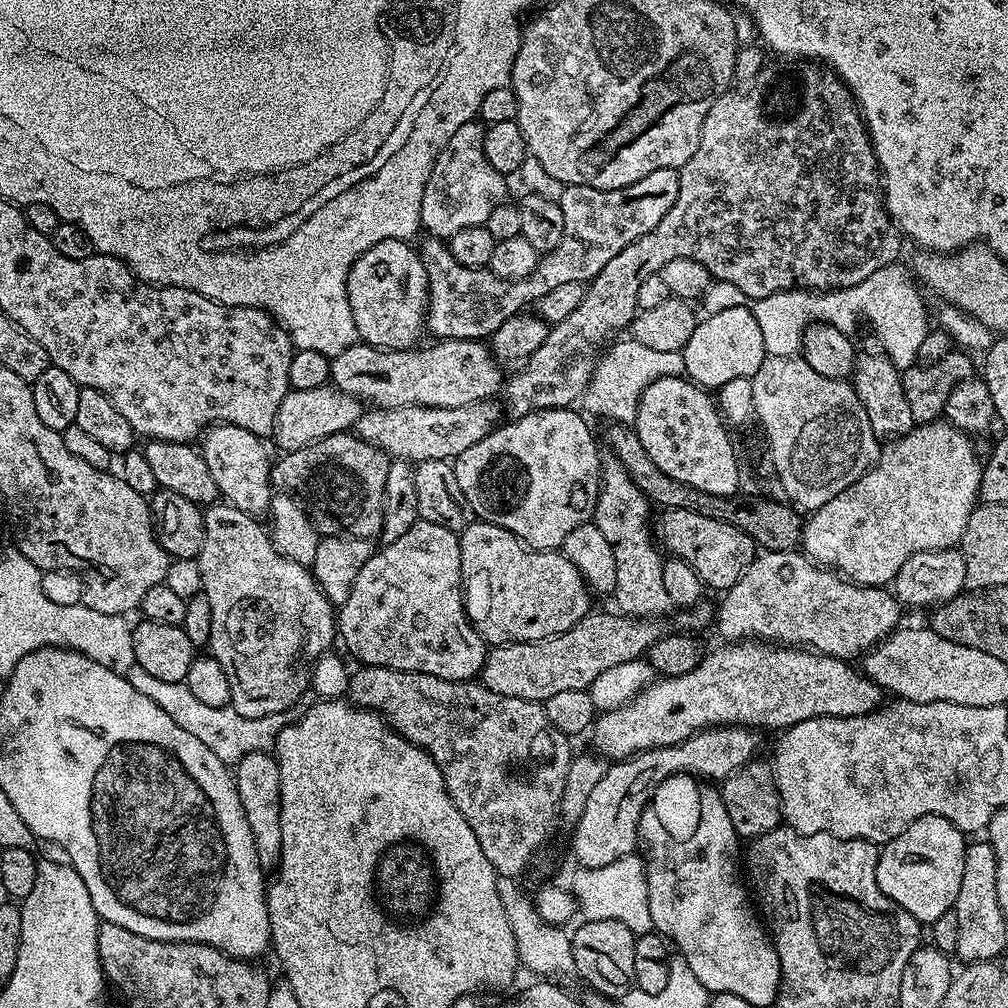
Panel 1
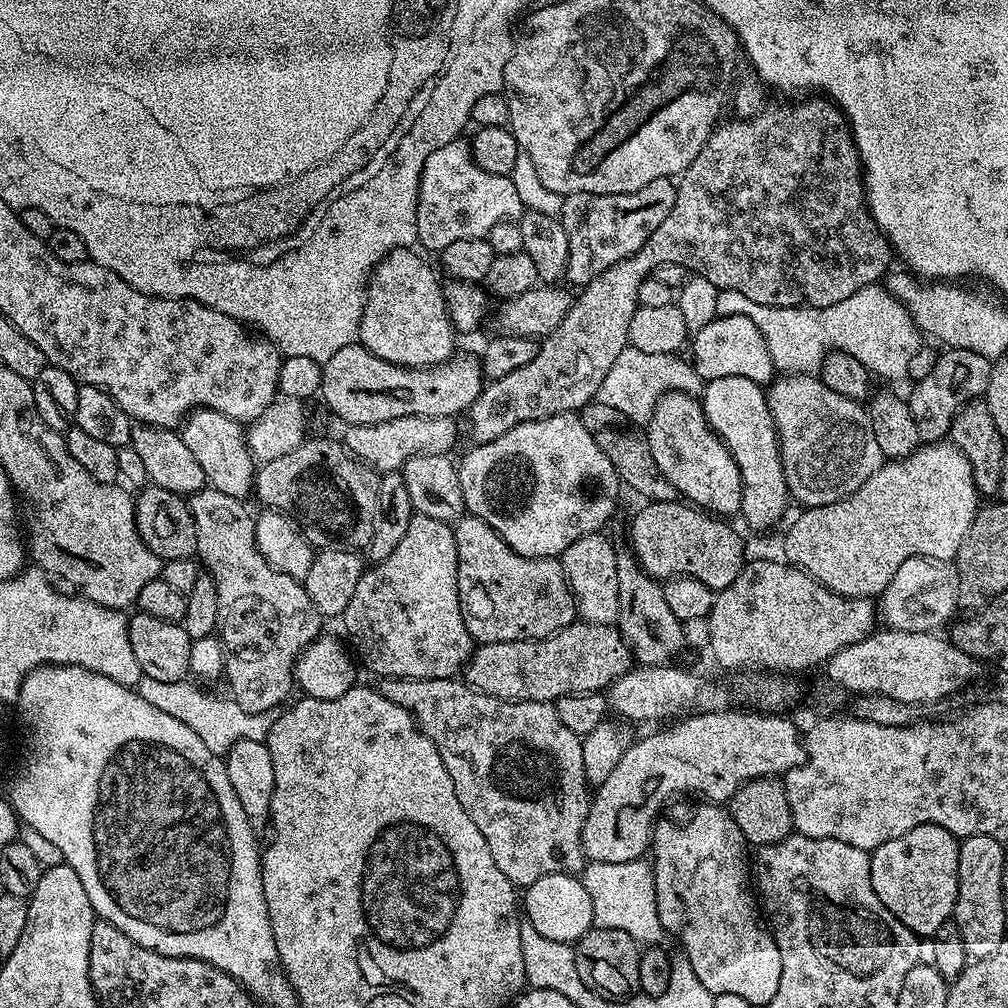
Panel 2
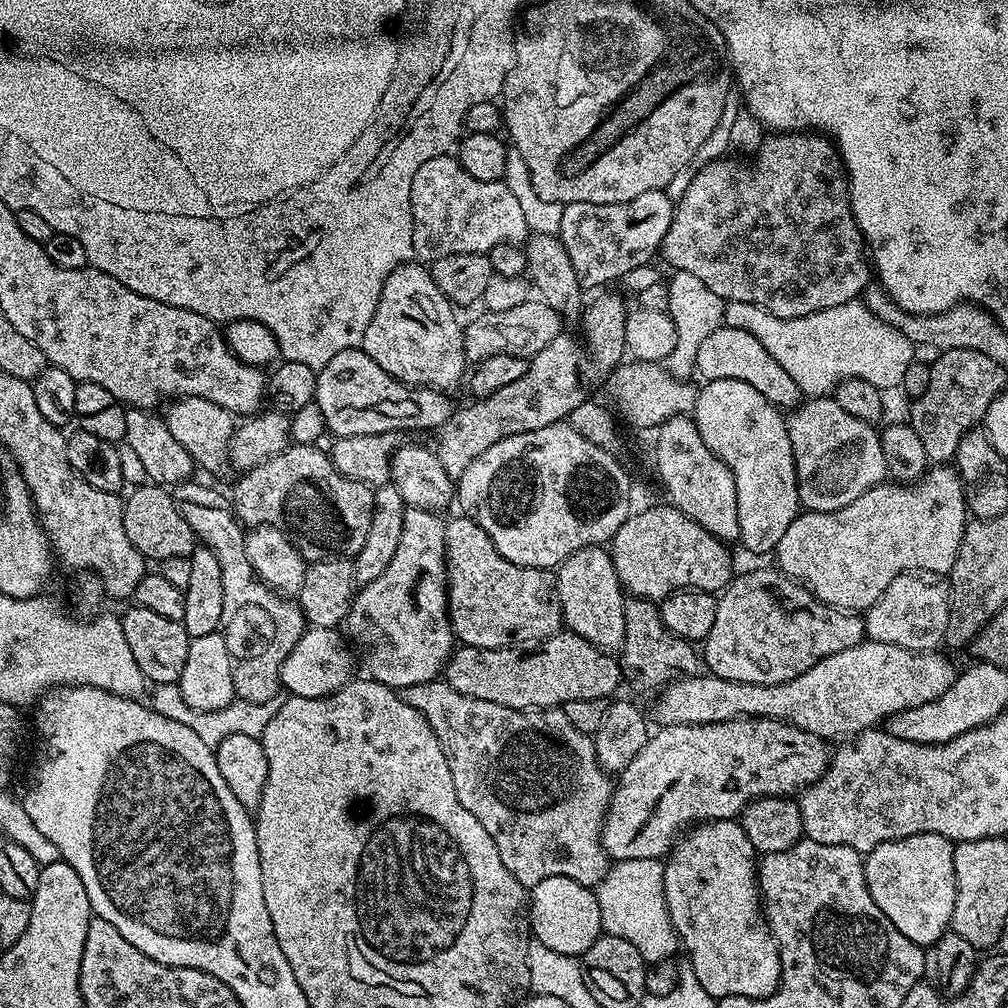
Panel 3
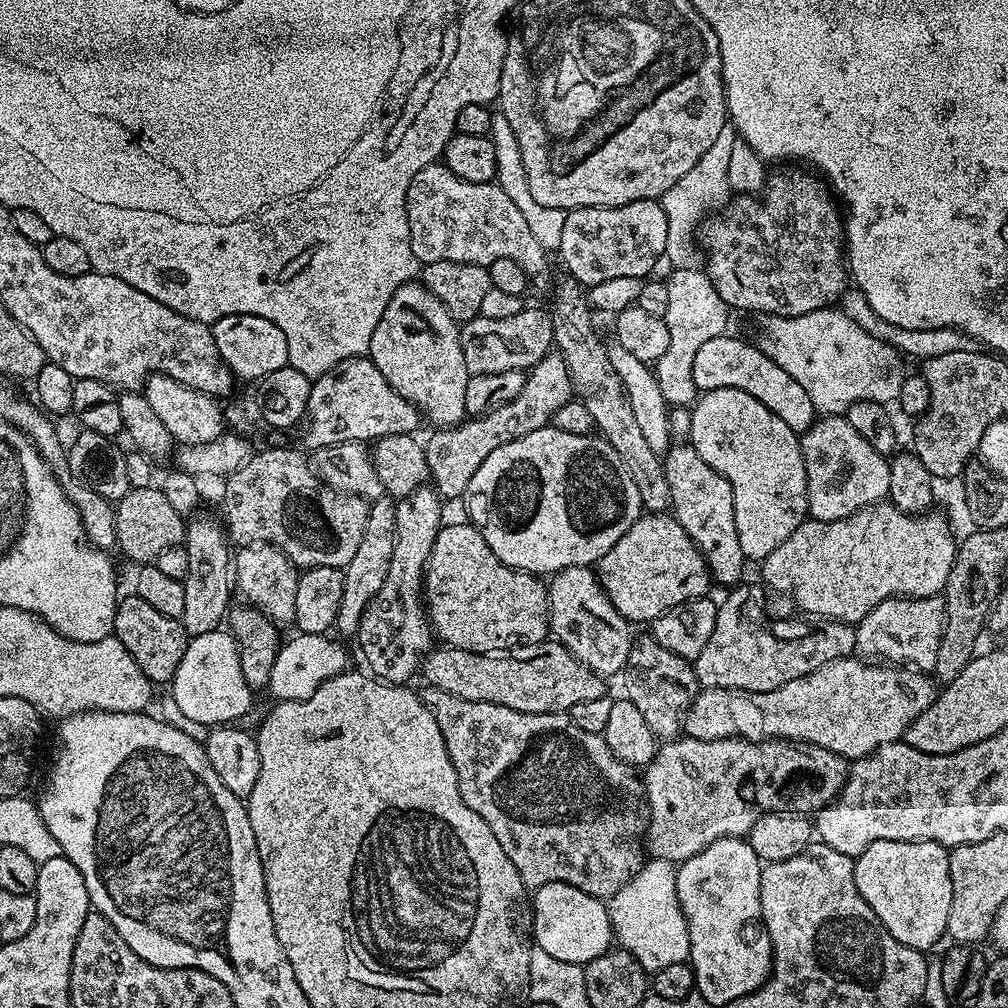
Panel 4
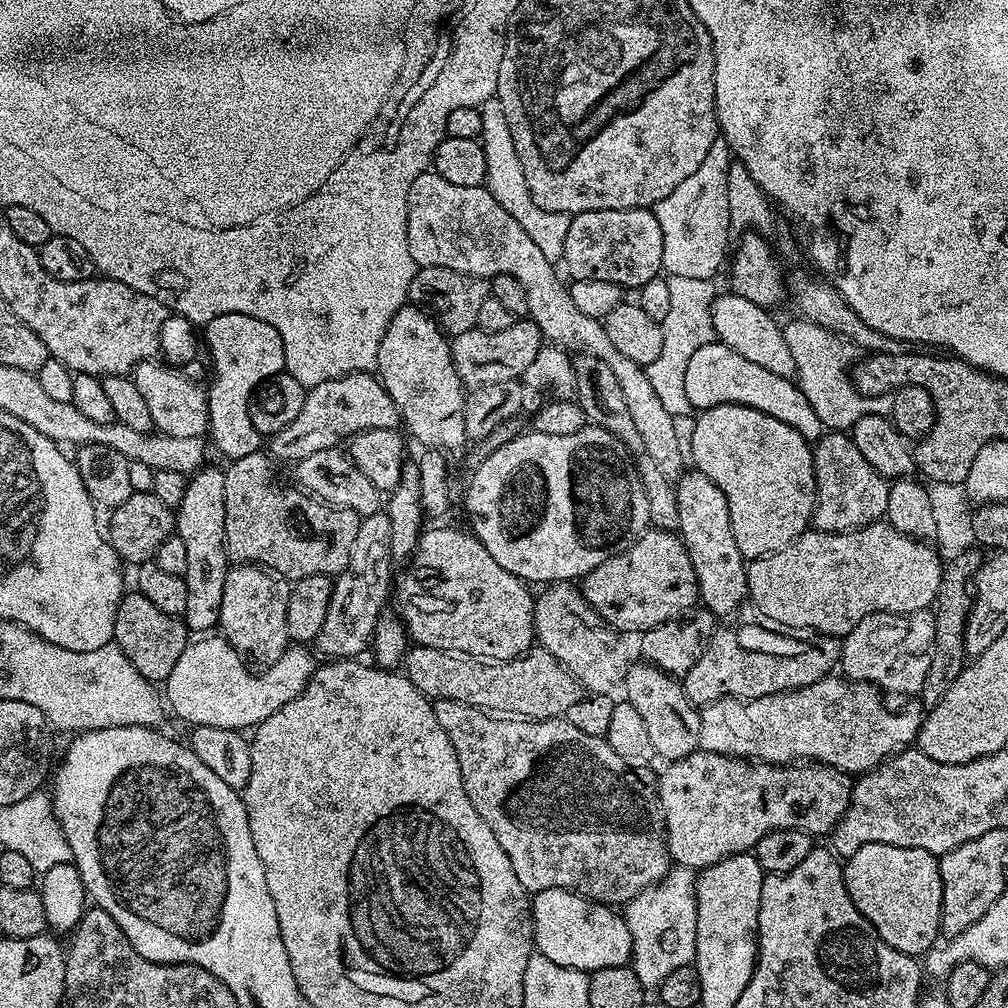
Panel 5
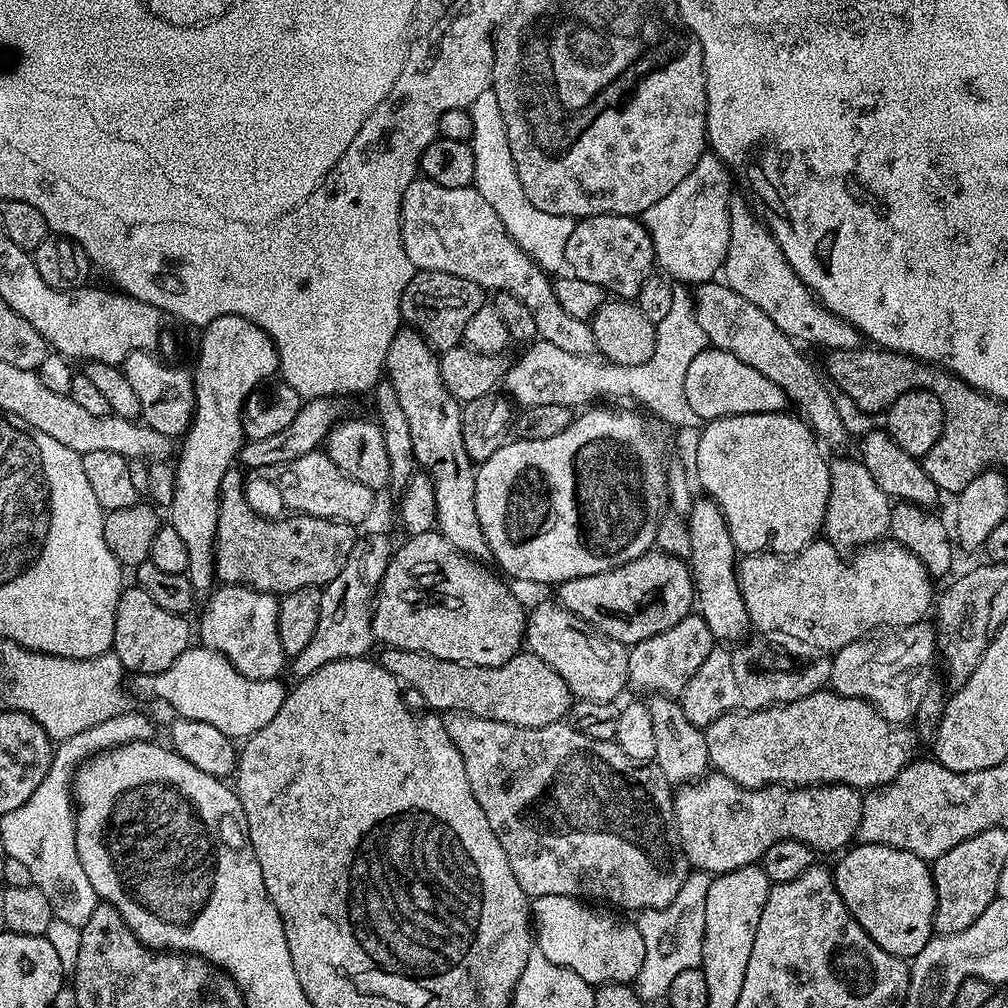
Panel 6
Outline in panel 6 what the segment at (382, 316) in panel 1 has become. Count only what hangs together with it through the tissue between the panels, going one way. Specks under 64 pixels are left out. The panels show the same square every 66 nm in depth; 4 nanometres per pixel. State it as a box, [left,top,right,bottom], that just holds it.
[384,326,489,562]

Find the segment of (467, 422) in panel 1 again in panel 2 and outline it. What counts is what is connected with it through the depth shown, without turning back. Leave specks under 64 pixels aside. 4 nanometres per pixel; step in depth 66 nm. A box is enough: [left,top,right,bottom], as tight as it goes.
[342,416,456,473]

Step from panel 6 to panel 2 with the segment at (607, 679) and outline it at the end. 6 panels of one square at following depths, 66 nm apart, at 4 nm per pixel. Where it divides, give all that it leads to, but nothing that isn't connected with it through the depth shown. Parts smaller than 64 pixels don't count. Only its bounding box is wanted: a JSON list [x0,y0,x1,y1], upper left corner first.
[558,531,620,625]

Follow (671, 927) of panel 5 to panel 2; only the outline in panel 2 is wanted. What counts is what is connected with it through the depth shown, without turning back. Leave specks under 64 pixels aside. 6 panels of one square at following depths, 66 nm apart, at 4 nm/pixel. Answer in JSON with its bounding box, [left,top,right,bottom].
[578,859,665,946]

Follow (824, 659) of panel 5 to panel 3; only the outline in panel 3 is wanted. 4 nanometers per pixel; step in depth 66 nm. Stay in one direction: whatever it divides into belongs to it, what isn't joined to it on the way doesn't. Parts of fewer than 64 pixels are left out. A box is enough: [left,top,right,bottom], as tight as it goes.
[702,568,865,684]

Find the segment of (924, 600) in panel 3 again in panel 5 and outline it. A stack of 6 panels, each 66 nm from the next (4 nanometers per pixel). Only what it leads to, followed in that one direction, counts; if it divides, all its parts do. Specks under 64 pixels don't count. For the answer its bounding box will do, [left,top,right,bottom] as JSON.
[839,611,936,698]

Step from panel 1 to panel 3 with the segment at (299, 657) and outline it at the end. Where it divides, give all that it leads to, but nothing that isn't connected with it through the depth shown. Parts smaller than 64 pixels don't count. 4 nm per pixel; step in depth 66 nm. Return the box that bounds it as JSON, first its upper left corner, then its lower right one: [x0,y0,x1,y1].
[171,479,306,704]

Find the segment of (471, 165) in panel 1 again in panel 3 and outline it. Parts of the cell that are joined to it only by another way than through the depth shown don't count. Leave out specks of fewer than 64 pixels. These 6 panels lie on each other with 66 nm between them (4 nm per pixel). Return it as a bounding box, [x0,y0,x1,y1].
[410,154,530,262]

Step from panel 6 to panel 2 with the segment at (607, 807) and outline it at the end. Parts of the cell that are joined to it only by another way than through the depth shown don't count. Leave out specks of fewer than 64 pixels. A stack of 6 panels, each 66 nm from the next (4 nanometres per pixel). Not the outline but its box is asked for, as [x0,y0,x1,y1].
[378,678,590,889]

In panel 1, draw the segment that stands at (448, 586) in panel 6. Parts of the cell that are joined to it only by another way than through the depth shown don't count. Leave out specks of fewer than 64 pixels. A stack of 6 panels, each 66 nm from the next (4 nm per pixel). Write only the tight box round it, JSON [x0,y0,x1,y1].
[459,519,593,644]

